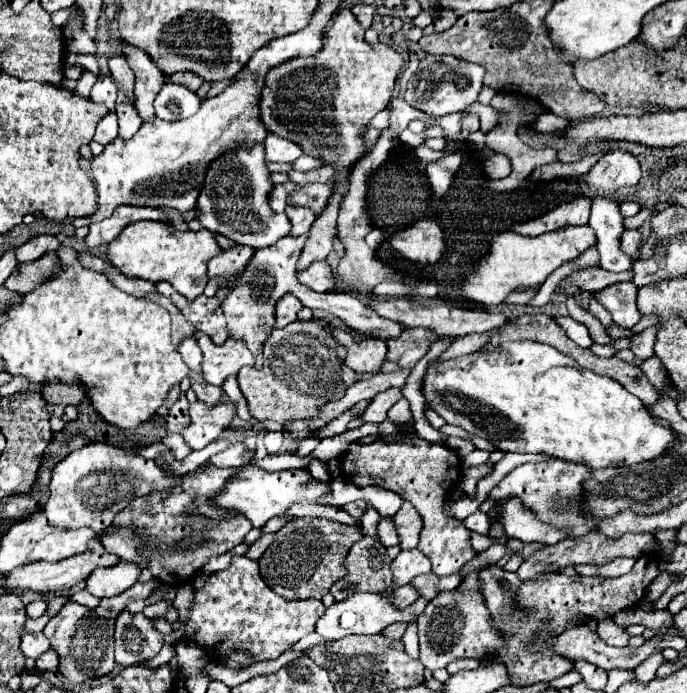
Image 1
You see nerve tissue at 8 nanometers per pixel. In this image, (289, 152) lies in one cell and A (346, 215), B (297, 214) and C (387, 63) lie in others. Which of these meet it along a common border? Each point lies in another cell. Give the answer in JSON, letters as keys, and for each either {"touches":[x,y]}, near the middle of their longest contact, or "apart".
{"A":"apart","B":"apart","C":{"touches":[287,139]}}

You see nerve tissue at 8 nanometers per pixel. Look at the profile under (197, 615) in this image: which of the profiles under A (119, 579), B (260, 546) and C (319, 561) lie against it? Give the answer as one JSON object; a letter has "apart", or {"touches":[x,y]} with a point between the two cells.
{"A":"apart","B":{"touches":[250,557]},"C":{"touches":[276,592]}}

